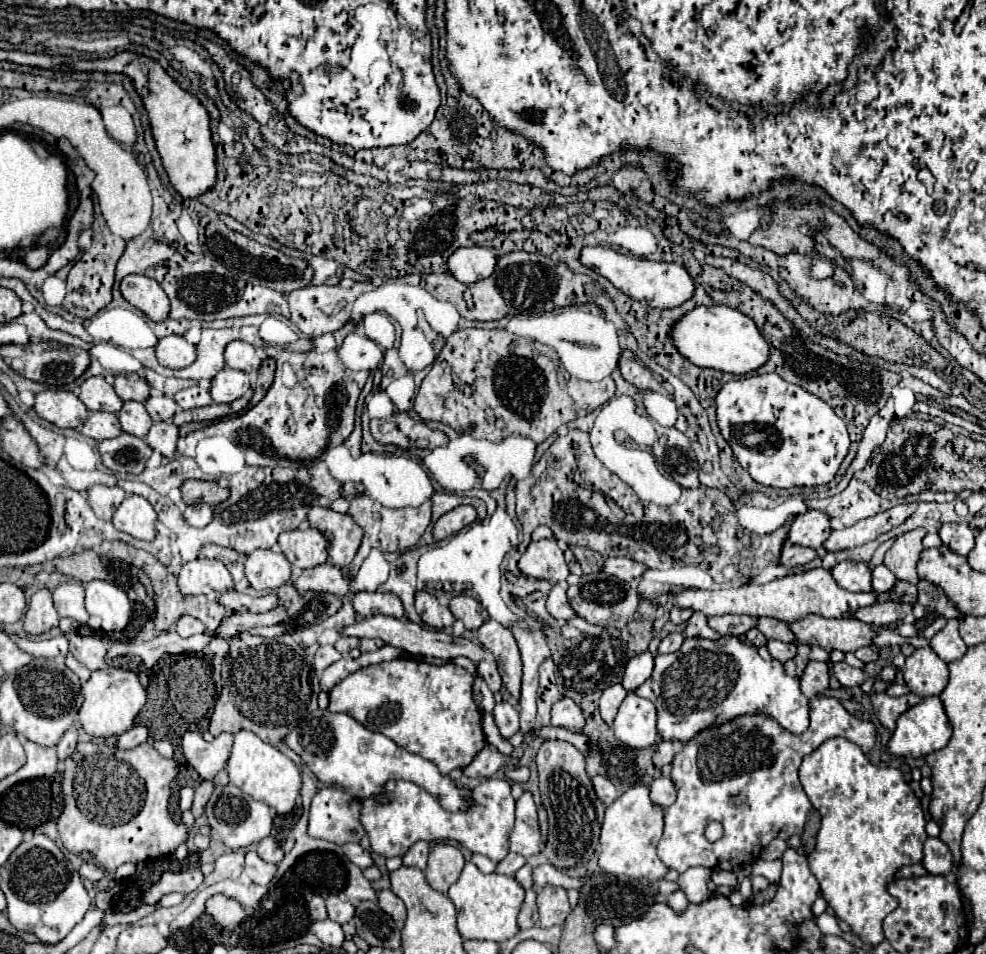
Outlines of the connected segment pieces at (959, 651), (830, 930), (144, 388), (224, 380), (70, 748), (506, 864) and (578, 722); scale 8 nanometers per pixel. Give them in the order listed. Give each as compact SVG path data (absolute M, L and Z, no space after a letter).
M956 618L946 620L946 626L930 640L930 646L944 662L960 660L968 650L968 646L964 644L964 640L958 634L958 620Z
M820 914L818 918L816 918L816 924L818 924L818 928L824 932L824 934L834 934L834 936L842 936L842 930L840 930L840 926L838 926L838 922L836 922L836 918L834 916L830 916L830 914Z
M116 376L116 382L114 382L114 390L116 394L128 402L128 400L136 400L136 402L146 402L148 396L150 396L150 386L144 378L140 376Z
M222 368L212 380L212 400L216 404L230 404L236 398L242 398L250 390L250 380L246 372L234 368Z
M70 728L70 730L64 732L64 736L60 738L60 742L58 742L58 746L56 746L56 748L58 748L58 758L60 758L60 760L68 758L68 756L74 752L76 740L78 740L78 730L76 730L76 728Z
M508 852L508 856L502 862L498 862L496 872L498 874L506 874L506 876L514 876L516 870L520 870L524 864L526 864L526 858L524 856L520 856L516 852Z
M562 698L552 706L552 726L562 726L568 730L582 730L584 716L582 710L570 698Z

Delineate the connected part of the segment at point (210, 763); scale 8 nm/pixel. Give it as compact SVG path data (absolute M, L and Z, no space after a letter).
M186 732L182 736L182 752L188 764L200 774L204 780L212 780L218 770L224 768L232 748L232 734L224 732L216 736L212 742L206 742L204 738L194 738L192 732Z

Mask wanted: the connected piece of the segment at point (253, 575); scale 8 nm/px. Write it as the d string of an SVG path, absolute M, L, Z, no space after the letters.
M254 550L246 560L246 578L254 590L276 590L290 580L292 568L282 552Z

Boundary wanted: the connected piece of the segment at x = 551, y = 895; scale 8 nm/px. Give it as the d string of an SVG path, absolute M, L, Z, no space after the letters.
M546 886L542 890L538 890L538 914L540 914L540 926L542 928L550 928L550 926L562 926L566 916L570 914L570 904L566 898L566 890L564 888L554 888L554 886Z

